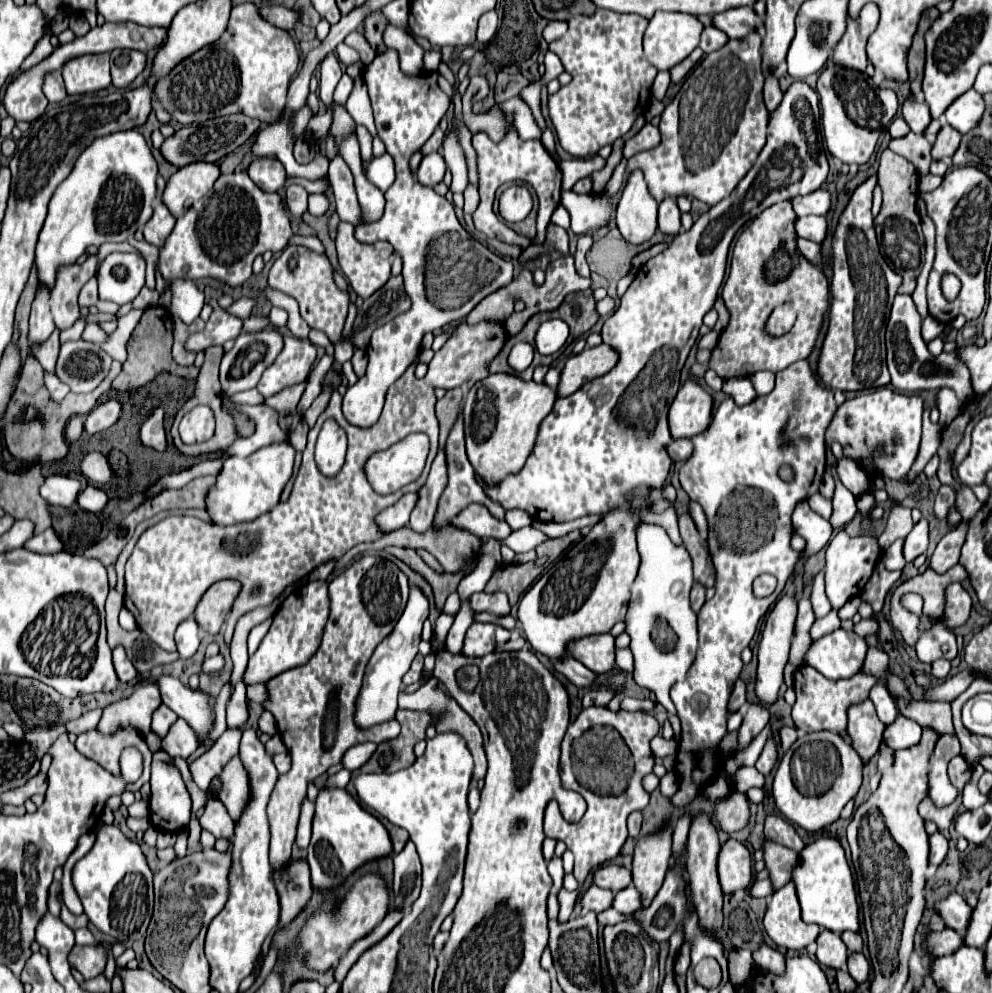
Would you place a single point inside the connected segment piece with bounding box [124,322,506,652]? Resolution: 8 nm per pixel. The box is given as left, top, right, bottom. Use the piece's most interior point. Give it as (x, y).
(175, 562)

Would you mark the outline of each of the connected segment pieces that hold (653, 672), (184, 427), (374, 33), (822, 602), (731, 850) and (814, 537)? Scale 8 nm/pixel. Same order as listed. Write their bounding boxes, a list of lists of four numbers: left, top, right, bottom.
[[626,524,696,715],[180,406,214,444],[364,11,388,54],[810,572,832,618],[718,838,754,894],[792,502,832,556]]

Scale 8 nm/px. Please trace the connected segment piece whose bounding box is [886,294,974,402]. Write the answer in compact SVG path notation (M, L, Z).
M898 294L892 304L890 320L886 326L886 348L888 348L888 370L892 376L892 386L900 392L920 392L920 390L940 390L944 386L952 388L960 402L968 402L974 398L974 390L970 384L968 368L960 358L956 358L956 352L943 352L937 363L934 364L934 356L928 352L922 336L920 336L922 318L912 302L910 294Z

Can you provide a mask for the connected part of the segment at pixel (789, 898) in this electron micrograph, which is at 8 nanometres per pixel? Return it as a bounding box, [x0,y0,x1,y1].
[764,884,820,952]

